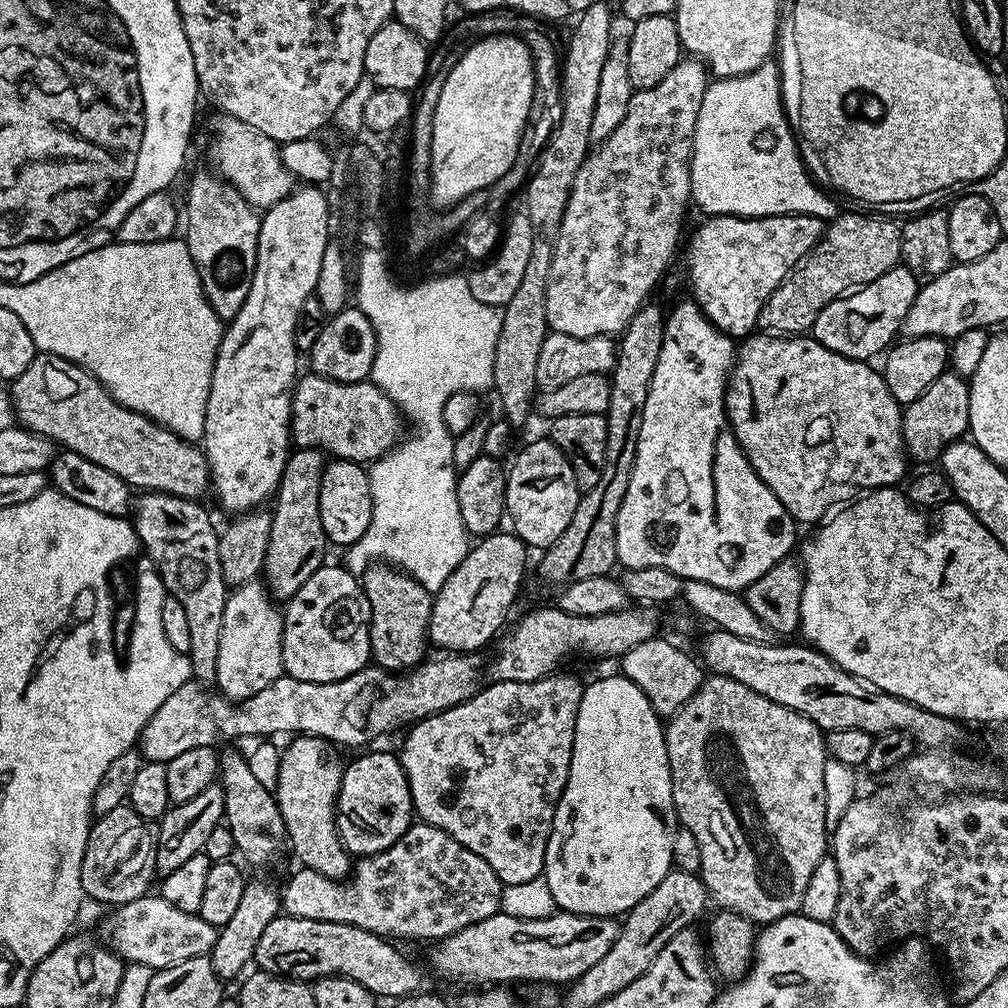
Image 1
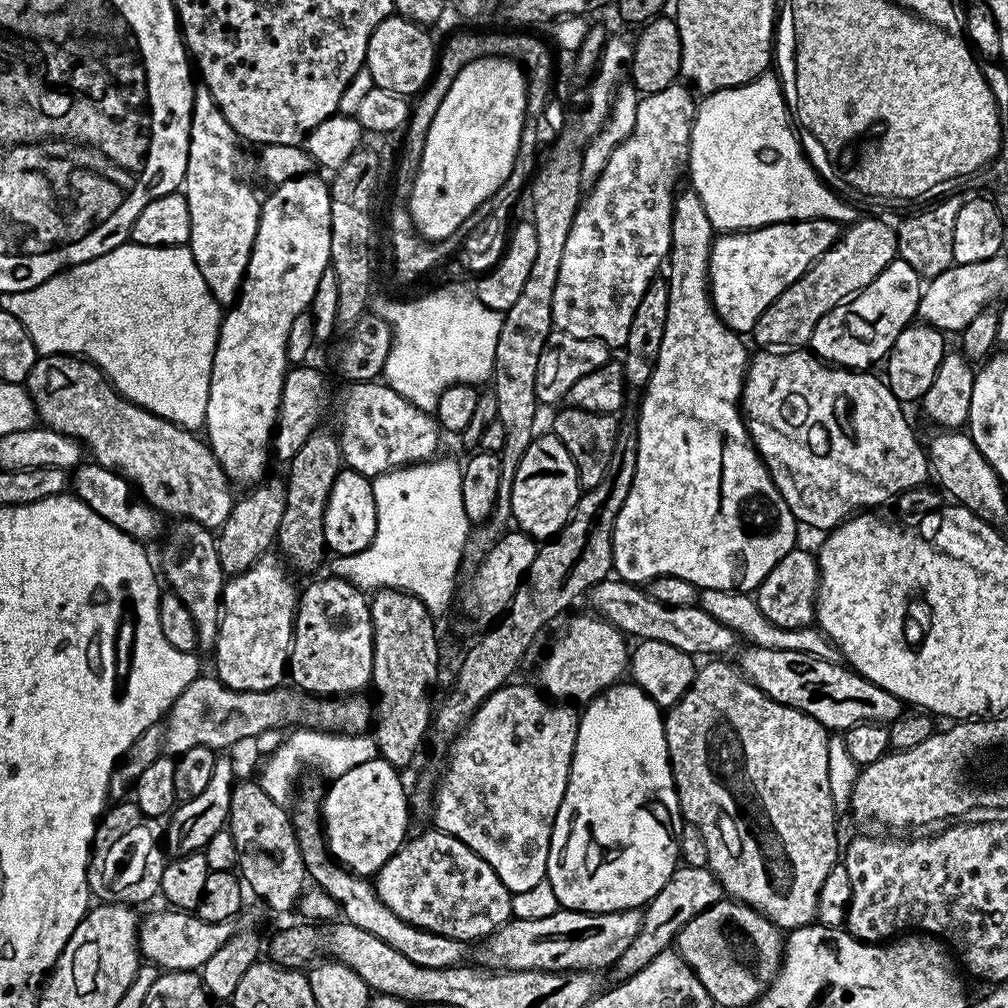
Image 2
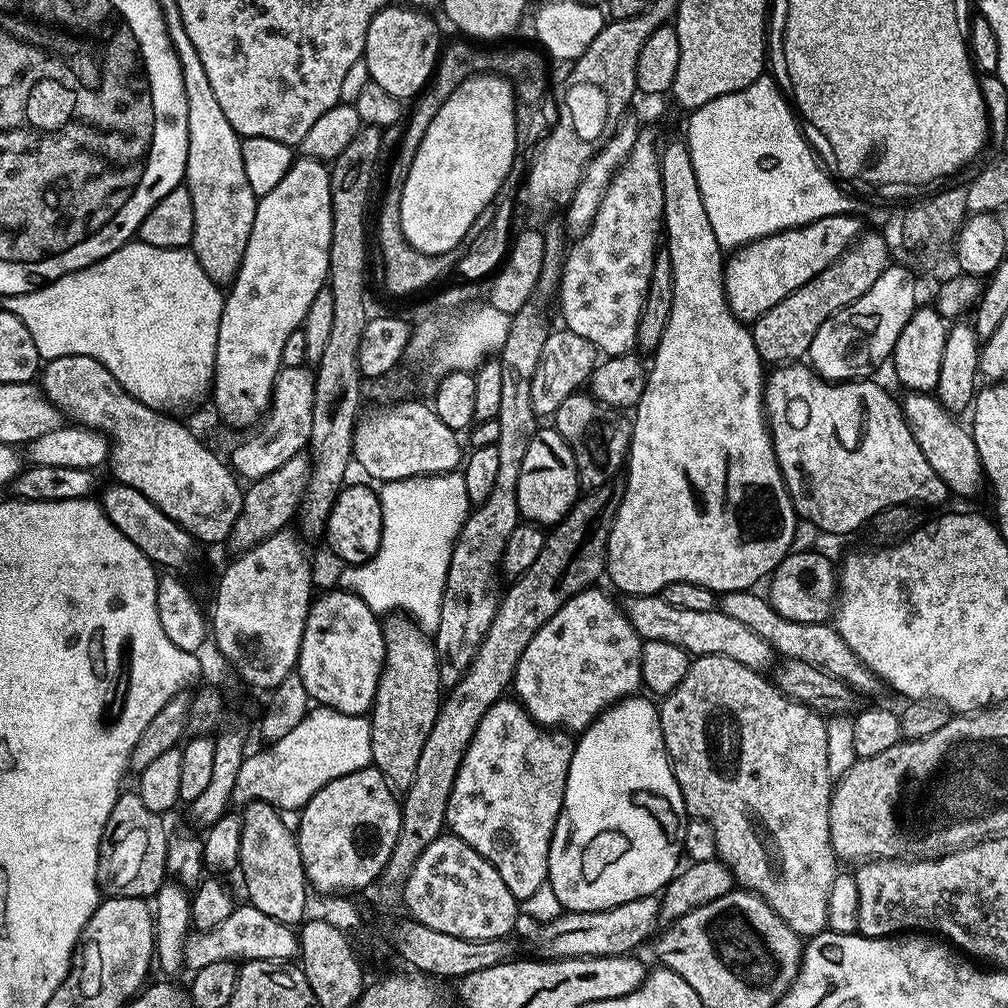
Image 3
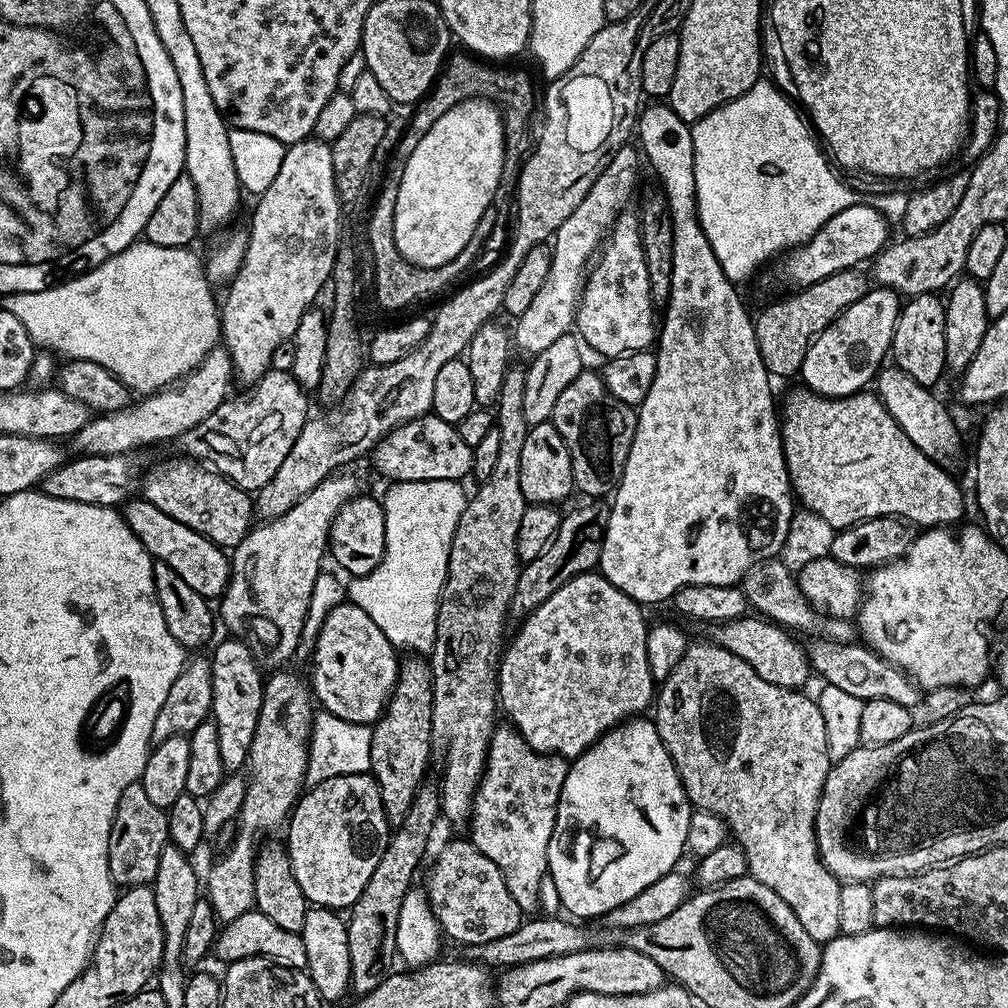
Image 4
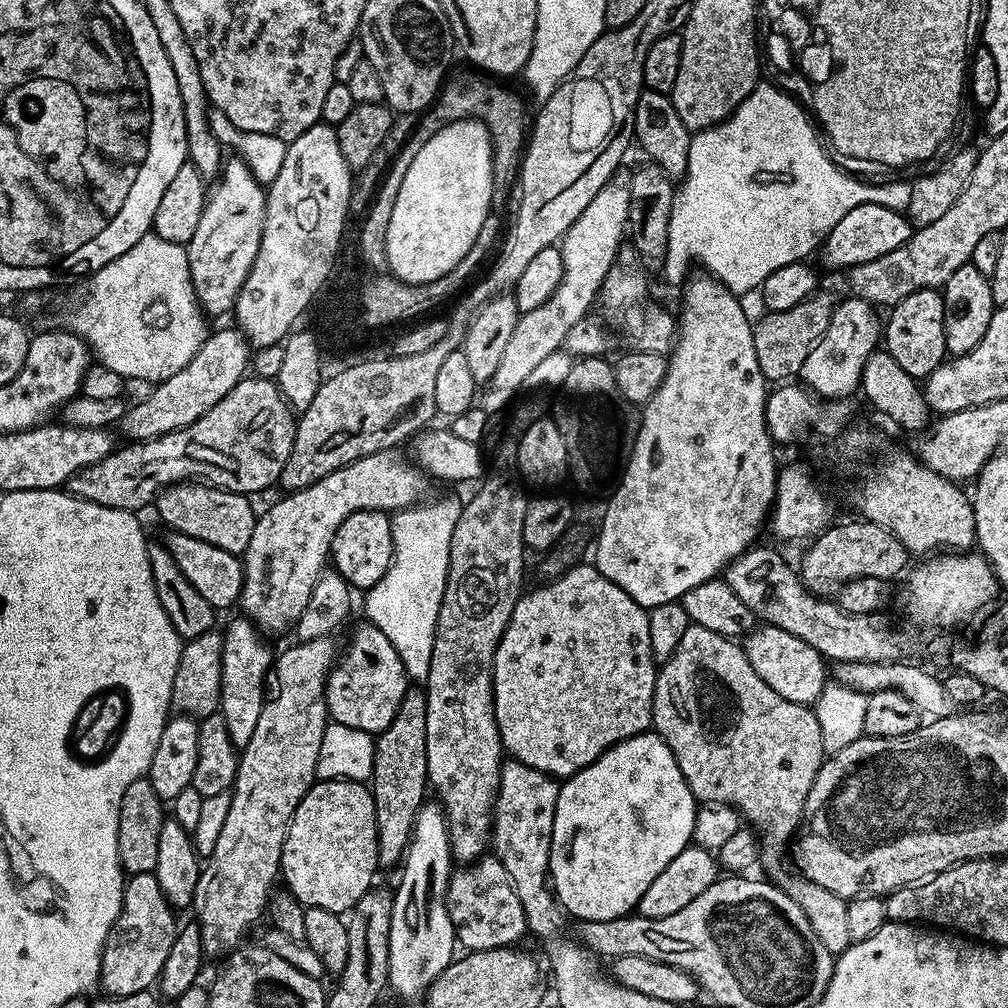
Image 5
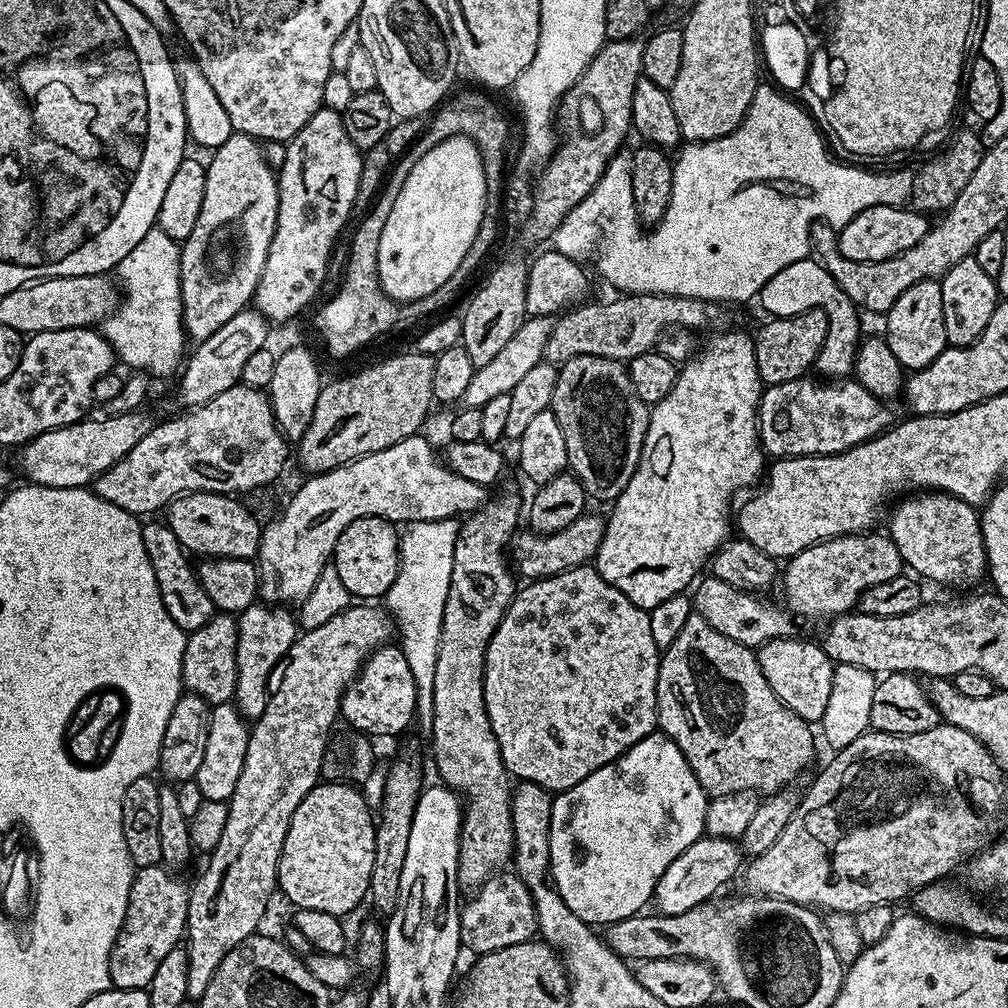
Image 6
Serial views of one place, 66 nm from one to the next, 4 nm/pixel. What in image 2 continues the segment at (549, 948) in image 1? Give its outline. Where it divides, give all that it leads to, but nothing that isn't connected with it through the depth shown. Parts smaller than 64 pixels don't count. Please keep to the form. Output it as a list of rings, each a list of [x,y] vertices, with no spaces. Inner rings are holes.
[[[561,908],[559,912],[550,914],[550,918],[534,918],[533,920],[518,920],[511,919],[507,924],[502,925],[497,932],[493,932],[491,936],[487,937],[486,945],[488,949],[485,950],[484,956],[487,967],[492,970],[499,970],[502,972],[517,972],[518,970],[538,970],[539,972],[586,972],[589,970],[601,970],[600,968],[611,969],[617,962],[618,958],[622,956],[623,951],[630,946],[630,942],[634,942],[634,938],[638,938],[638,930],[644,921],[643,915],[635,908],[627,908],[621,912],[575,912],[569,908]]]

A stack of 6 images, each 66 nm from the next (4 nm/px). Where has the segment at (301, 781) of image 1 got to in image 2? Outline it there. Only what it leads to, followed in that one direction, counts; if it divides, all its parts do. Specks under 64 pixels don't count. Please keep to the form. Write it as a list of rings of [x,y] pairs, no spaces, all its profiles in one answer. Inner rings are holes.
[[[308,792],[291,809],[292,827],[296,829],[296,840],[300,843],[300,854],[307,875],[314,881],[315,887],[324,889],[324,893],[337,909],[344,911],[343,919],[347,923],[358,926],[362,930],[370,930],[374,938],[382,938],[382,942],[394,946],[398,954],[410,958],[418,966],[430,966],[430,970],[458,968],[465,963],[469,945],[458,938],[446,938],[446,934],[434,934],[430,930],[422,930],[410,922],[402,922],[396,914],[378,898],[375,887],[365,877],[355,875],[347,868],[340,867],[328,855],[328,845],[322,839],[321,801],[314,793]]]

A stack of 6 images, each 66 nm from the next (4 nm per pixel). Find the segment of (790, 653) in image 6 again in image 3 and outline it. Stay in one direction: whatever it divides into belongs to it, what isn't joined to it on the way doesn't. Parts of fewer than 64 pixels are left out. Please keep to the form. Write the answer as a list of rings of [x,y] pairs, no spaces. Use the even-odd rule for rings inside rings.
[[[625,595],[622,607],[628,621],[640,635],[641,641],[670,642],[687,652],[689,657],[725,656],[734,658],[734,662],[742,662],[742,666],[750,666],[755,672],[763,673],[764,668],[773,667],[774,653],[770,642],[756,634],[750,626],[742,626],[725,612],[710,610],[686,610],[682,606],[670,606],[663,595],[630,596]]]

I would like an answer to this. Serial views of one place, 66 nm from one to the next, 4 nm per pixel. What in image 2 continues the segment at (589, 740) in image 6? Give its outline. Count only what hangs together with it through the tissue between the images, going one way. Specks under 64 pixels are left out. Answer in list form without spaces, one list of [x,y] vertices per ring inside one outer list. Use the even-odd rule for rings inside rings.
[[[602,616],[567,617],[568,625],[548,648],[540,664],[539,687],[556,702],[587,702],[625,679],[630,668],[630,644],[625,633]]]

